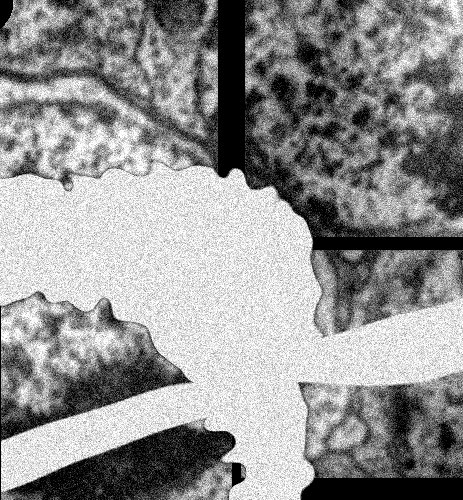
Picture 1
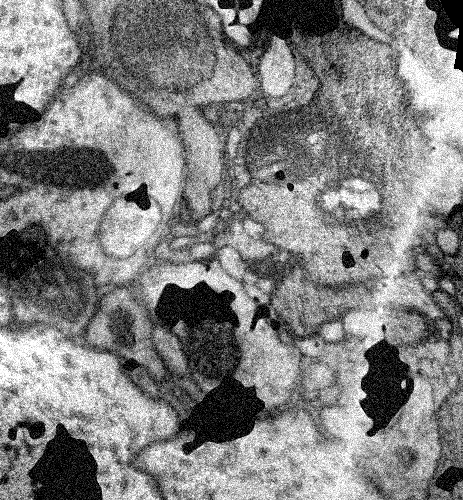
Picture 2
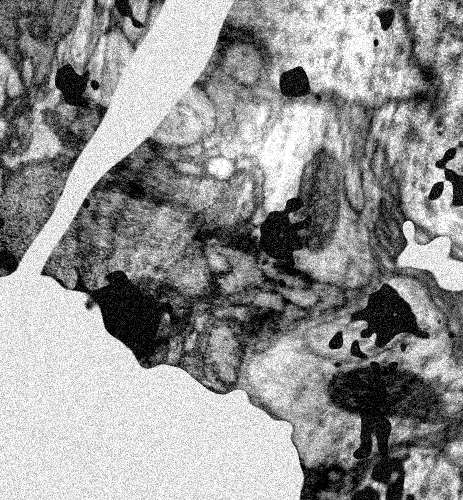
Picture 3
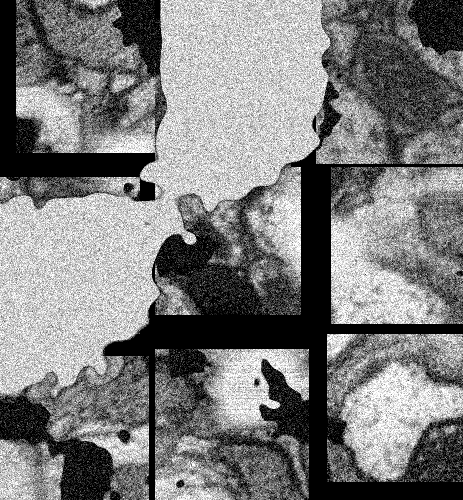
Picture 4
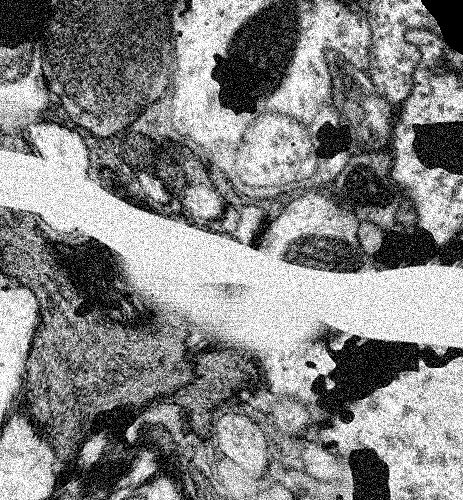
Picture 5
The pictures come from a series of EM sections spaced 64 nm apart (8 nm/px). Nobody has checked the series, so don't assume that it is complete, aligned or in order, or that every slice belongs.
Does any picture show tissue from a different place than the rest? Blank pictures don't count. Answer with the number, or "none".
1

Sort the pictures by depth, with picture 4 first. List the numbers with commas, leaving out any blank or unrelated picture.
4, 2, 3, 5

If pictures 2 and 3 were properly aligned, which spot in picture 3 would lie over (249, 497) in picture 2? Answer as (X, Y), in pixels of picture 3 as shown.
(343, 12)

